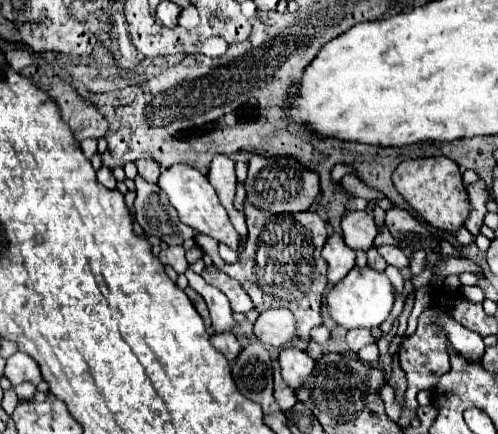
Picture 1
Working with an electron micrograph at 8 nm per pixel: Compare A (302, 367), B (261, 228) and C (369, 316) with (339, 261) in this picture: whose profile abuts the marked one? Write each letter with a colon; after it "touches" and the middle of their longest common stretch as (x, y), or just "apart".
A: apart
B: touches (325, 259)
C: touches (343, 278)

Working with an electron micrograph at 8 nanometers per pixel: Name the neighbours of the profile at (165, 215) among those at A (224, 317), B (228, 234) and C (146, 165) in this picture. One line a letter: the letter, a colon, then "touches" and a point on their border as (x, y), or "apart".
A: apart
B: touches (175, 209)
C: touches (146, 179)

